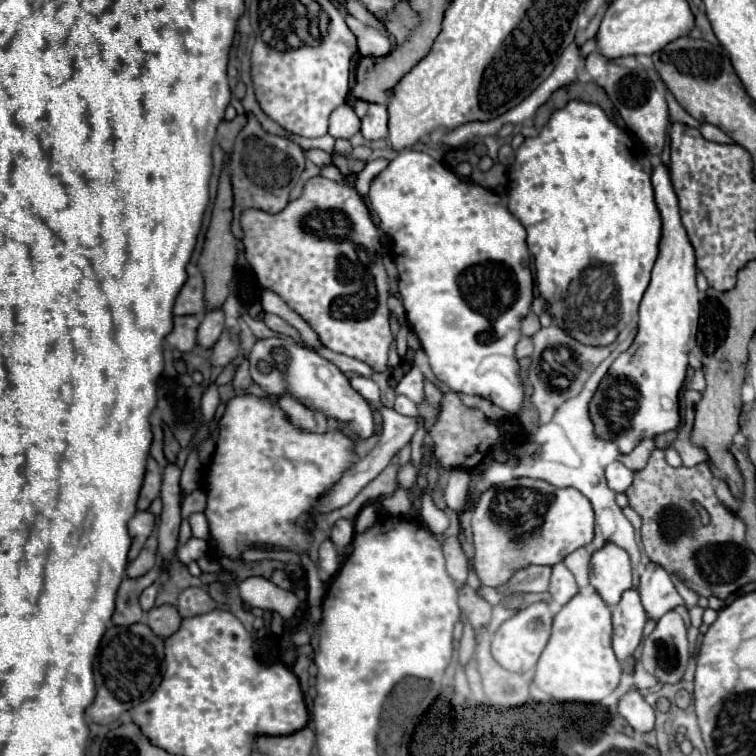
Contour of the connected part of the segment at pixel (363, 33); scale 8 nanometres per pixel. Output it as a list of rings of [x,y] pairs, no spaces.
[[[346,15],[346,23],[348,27],[354,29],[358,41],[360,41],[360,53],[364,57],[384,57],[390,53],[390,39],[380,35],[378,31],[374,31],[372,27],[366,27],[362,25],[358,19],[354,19],[352,15]]]

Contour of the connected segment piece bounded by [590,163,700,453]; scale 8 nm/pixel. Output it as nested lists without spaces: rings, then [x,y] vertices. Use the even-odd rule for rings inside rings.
[[[664,163],[654,167],[652,185],[662,215],[662,239],[652,281],[640,303],[638,335],[632,347],[612,363],[590,401],[590,417],[596,433],[604,439],[616,439],[620,453],[630,453],[644,437],[678,427],[678,393],[688,367],[688,337],[692,321],[700,315],[694,247],[682,225],[678,197]]]

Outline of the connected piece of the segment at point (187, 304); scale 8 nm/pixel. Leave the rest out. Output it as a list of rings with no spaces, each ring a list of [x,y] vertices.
[[[188,265],[188,281],[184,283],[180,295],[176,297],[174,315],[202,315],[204,307],[204,279],[196,265]]]

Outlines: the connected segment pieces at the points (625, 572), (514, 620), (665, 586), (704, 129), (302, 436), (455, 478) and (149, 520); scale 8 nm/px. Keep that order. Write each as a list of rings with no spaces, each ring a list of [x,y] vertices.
[[[606,543],[592,553],[592,587],[608,605],[616,605],[626,589],[632,587],[632,565],[624,549]]]
[[[536,601],[520,609],[516,615],[504,621],[500,629],[494,633],[494,639],[492,639],[494,659],[508,671],[532,671],[550,639],[552,621],[554,621],[554,613],[546,601]]]
[[[648,563],[640,573],[640,597],[642,605],[652,619],[660,619],[664,613],[682,605],[680,595],[668,575],[668,571],[656,563]]]
[[[702,123],[700,127],[698,127],[698,131],[702,133],[702,137],[704,139],[708,139],[708,141],[718,141],[718,143],[732,143],[732,139],[722,131],[722,129],[718,129],[716,125],[710,125],[710,123]]]
[[[254,395],[234,397],[226,405],[220,421],[220,437],[206,473],[208,505],[204,515],[208,517],[212,533],[208,543],[210,551],[216,553],[214,557],[228,555],[234,559],[240,557],[240,551],[254,543],[274,543],[292,551],[308,551],[310,535],[304,529],[304,523],[310,509],[314,501],[340,479],[340,473],[344,473],[348,465],[352,465],[352,439],[342,431],[324,435],[304,433],[286,421],[278,405]]]
[[[454,469],[448,475],[446,487],[444,487],[444,499],[450,509],[460,513],[466,507],[466,495],[470,485],[470,473],[466,469]]]
[[[142,511],[142,513],[136,513],[132,517],[132,521],[128,523],[128,531],[130,531],[130,537],[132,537],[132,547],[130,547],[130,553],[128,553],[130,561],[138,555],[138,551],[142,549],[142,545],[150,537],[154,525],[156,525],[156,519],[150,511]]]

